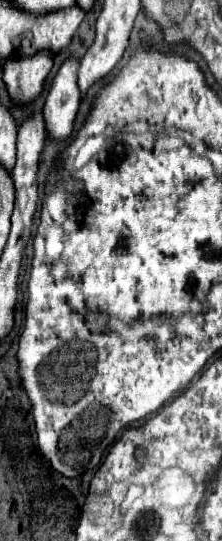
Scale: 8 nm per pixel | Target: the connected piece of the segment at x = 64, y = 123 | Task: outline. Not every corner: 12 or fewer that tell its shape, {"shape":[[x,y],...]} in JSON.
{"shape":[[77,56],[65,58],[43,108],[47,134],[73,132],[81,102]]}

